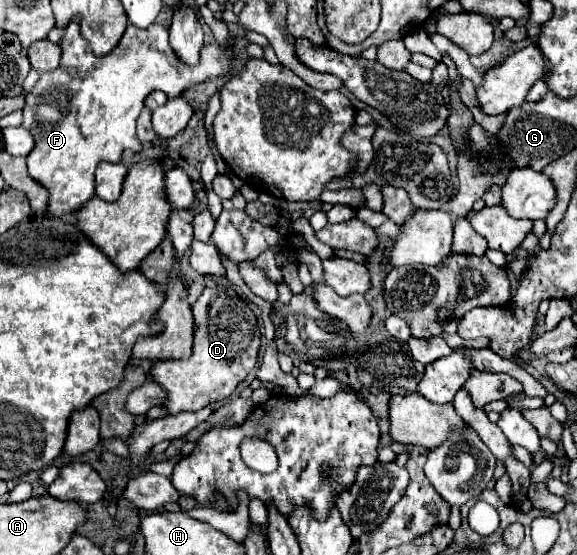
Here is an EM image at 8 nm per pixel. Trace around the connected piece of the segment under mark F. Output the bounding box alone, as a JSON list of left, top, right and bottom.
[24,22,234,218]

